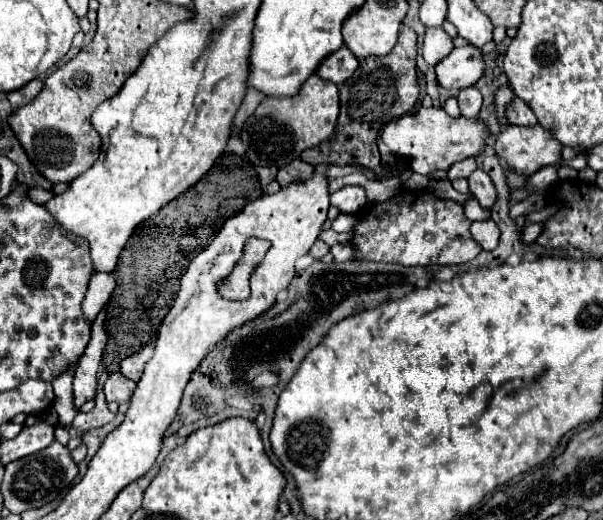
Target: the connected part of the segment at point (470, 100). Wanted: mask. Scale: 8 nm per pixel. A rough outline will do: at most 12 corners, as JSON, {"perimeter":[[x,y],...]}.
{"perimeter":[[477,87],[459,91],[461,115],[477,117],[483,95]]}

